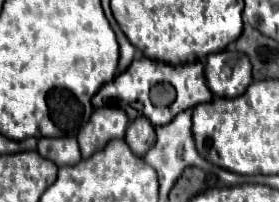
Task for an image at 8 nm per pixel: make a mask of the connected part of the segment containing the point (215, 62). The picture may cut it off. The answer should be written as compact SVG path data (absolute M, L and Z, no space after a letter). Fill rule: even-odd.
M223 50L207 56L205 80L219 98L241 96L251 84L251 62L235 50Z

